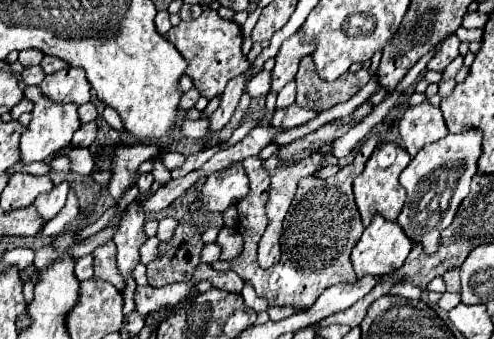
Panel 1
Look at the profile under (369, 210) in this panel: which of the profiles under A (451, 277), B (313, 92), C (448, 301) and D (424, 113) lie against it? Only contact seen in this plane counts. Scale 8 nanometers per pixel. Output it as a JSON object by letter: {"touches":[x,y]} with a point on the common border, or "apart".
{"A":"apart","B":"apart","C":"apart","D":{"touches":[406,151]}}

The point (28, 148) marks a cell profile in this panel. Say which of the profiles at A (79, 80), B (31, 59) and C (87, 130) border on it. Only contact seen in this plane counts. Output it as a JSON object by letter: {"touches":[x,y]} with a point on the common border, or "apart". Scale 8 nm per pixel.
{"A":{"touches":[53,100]},"B":"apart","C":{"touches":[75,132]}}

